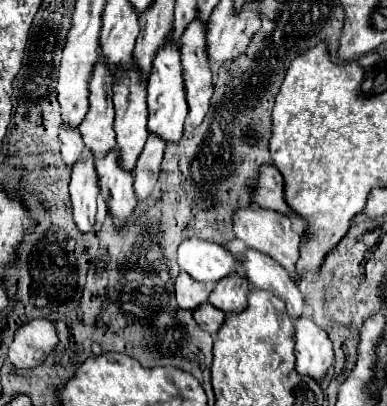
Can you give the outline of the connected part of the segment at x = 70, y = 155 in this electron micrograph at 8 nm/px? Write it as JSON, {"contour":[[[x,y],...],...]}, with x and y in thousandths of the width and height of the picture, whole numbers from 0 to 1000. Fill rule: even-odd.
{"contour":[[[160,308],[155,313],[155,352],[160,352],[165,401],[176,401],[176,411],[186,411],[186,401],[196,401],[217,372],[217,347],[207,342],[202,313],[196,313],[196,323],[176,323],[176,313]]]}

